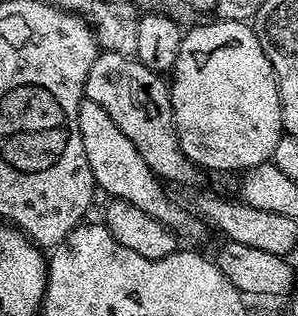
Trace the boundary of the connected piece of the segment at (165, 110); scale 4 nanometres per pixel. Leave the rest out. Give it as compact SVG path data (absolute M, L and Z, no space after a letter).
M102 51L95 58L87 74L84 99L95 102L107 110L111 122L127 134L131 146L139 150L143 162L158 178L175 184L193 184L199 175L197 165L183 154L177 141L177 127L173 121L173 107L169 101L170 85L158 73L143 66L133 56Z

